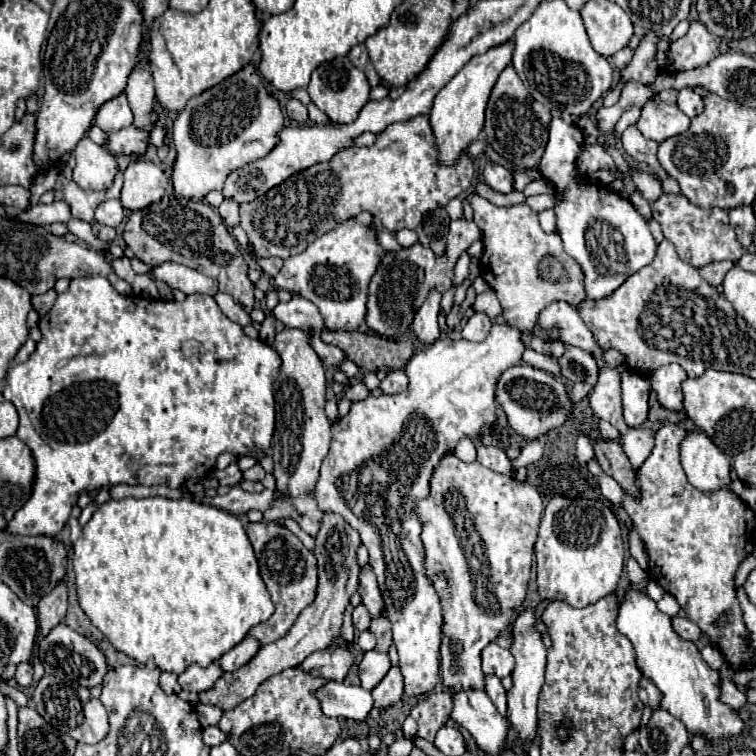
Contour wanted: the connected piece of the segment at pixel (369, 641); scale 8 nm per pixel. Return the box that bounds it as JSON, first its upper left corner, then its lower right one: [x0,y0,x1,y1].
[356,630,376,652]

